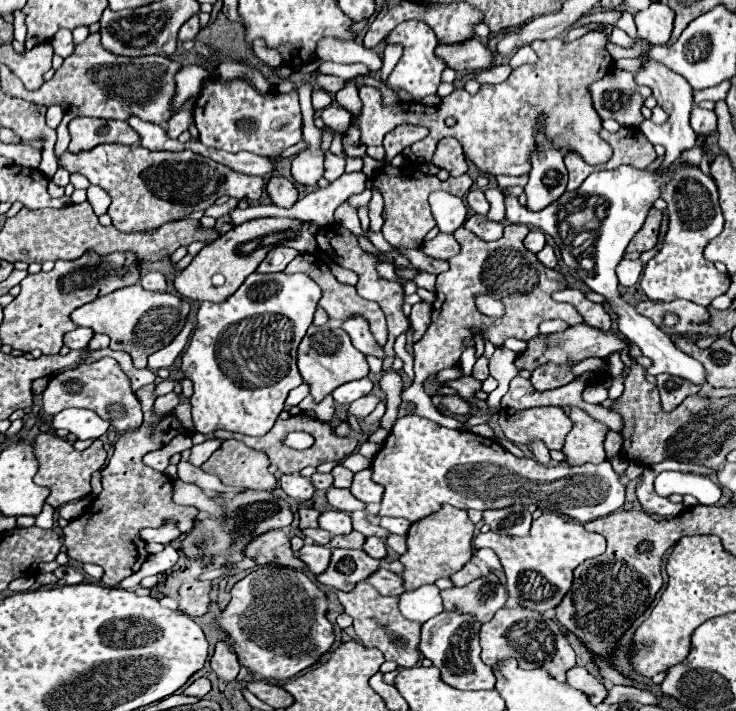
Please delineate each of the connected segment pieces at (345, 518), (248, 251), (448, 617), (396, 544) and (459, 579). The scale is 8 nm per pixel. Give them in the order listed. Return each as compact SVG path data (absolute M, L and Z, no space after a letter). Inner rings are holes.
M340 510L322 512L320 518L318 518L318 524L320 524L322 530L330 532L332 536L334 536L334 534L348 534L348 532L352 530L348 512L340 512Z
M260 218L260 220L252 220L240 226L234 226L232 230L228 230L226 234L222 234L222 240L214 242L214 244L206 244L196 256L194 260L174 278L174 288L190 300L198 300L198 302L224 302L226 296L234 294L238 290L238 286L258 268L258 264L266 258L266 252L270 250L270 246L264 246L262 240L270 234L278 234L278 232L288 232L292 230L296 236L294 238L284 238L280 242L288 244L290 248L298 250L298 252L316 252L316 238L314 234L308 232L308 226L304 222L298 220L290 220L290 218ZM220 274L224 278L222 284L214 284L214 276Z
M442 612L422 626L420 652L442 672L442 680L458 690L492 690L496 684L492 668L480 660L478 630L480 624L460 612Z
M390 534L386 538L386 544L390 550L394 550L396 554L402 554L406 550L406 538L404 536L396 536L396 534Z
M468 562L460 572L456 572L450 580L454 582L454 586L466 586L466 584L470 584L472 580L478 580L478 578L482 578L482 570L476 566L476 564L472 564L472 562Z

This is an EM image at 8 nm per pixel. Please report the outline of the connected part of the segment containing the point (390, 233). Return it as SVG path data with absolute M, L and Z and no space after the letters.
M384 166L382 170L378 170L374 174L372 184L378 186L378 190L384 196L384 226L382 226L382 234L386 238L386 242L392 244L394 248L420 248L422 242L424 242L424 236L430 232L430 228L436 226L432 214L430 214L428 196L434 190L446 190L450 194L464 196L474 182L470 180L468 174L458 176L458 178L448 178L446 182L442 182L436 176L426 176L420 170L410 168L410 166L402 166L402 168Z

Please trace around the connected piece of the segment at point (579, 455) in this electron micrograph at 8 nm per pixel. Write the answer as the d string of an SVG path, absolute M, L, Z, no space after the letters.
M572 408L570 410L570 420L574 422L570 434L566 436L566 444L562 448L564 452L564 462L574 466L574 464L584 464L584 462L592 462L592 464L600 464L602 460L606 460L604 454L604 434L606 434L606 426L592 420L584 410Z

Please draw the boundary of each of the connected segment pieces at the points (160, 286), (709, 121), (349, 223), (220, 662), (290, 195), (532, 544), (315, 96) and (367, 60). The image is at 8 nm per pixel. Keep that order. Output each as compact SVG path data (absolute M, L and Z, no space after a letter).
M150 272L140 278L140 286L144 290L166 290L166 278L160 272Z
M694 106L690 116L690 126L698 136L710 136L716 132L716 114L712 110L702 110Z
M344 202L344 204L336 210L334 218L336 218L336 222L338 222L338 224L342 224L344 228L348 228L352 234L356 234L356 236L362 236L362 234L364 234L364 232L362 232L362 228L360 228L358 214L356 214L356 210L354 210L350 204L346 204L346 202Z
M226 642L216 644L214 656L210 658L210 666L212 666L214 674L226 682L232 682L240 672L240 664L238 664L234 652L230 652L230 646Z
M270 176L266 180L266 192L272 198L272 202L282 208L290 208L298 200L296 186L284 176Z
M544 512L532 522L530 534L524 538L500 536L496 532L478 534L472 540L474 548L492 548L500 558L506 572L506 592L518 598L522 608L534 612L546 612L562 602L572 586L572 572L584 560L596 558L606 550L606 538L600 534L590 534L580 522L574 522L556 512Z
M314 90L312 92L312 106L314 106L316 112L320 112L322 108L326 108L330 102L332 102L332 98L326 92L322 92L322 90Z
M324 40L318 46L318 58L320 60L332 60L332 62L338 62L338 64L362 62L362 64L366 64L370 68L370 72L376 72L382 66L382 60L374 50L364 48L364 46L356 44L356 42Z

